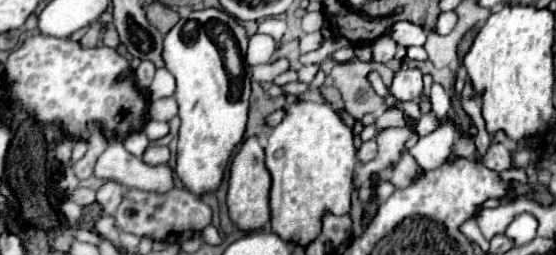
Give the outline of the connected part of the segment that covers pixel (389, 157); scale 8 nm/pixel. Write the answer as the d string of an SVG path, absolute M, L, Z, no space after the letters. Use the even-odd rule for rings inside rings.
M407 118L407 126L405 128L387 128L383 132L377 134L377 144L379 144L379 154L375 160L367 162L367 164L357 164L355 168L355 186L359 188L363 182L367 182L373 174L385 172L389 168L395 166L395 162L401 158L401 150L405 140L409 138L411 130L413 130L413 120Z

